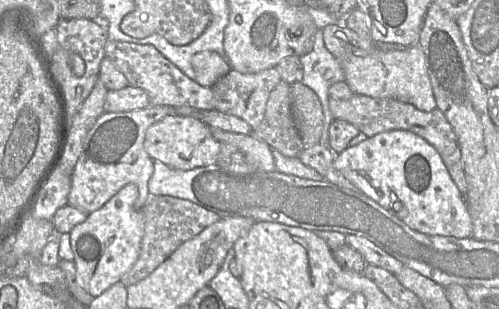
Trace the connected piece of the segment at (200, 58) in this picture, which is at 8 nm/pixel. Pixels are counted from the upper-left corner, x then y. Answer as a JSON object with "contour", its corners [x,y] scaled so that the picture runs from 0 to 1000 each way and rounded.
{"contour":[[[405,165],[383,188],[383,210],[391,233],[391,262],[407,282],[425,282],[461,220],[453,191],[427,165]]]}

